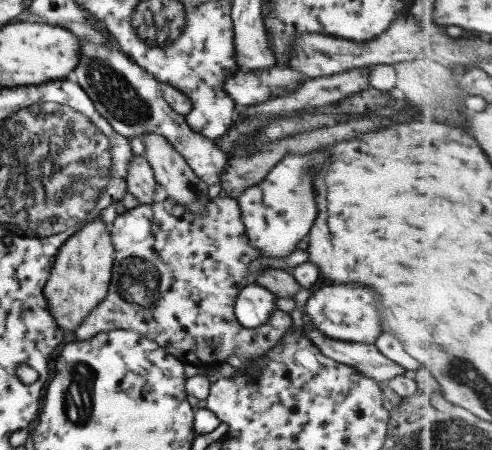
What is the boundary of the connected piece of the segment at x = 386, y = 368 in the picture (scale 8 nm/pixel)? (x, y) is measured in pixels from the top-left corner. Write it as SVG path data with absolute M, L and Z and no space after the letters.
M302 314L301 330L304 335L319 348L319 352L339 364L347 364L355 368L361 376L367 376L377 382L388 381L397 376L407 374L405 368L397 366L386 356L383 356L373 343L345 342L328 339L315 326L311 326L307 314Z

